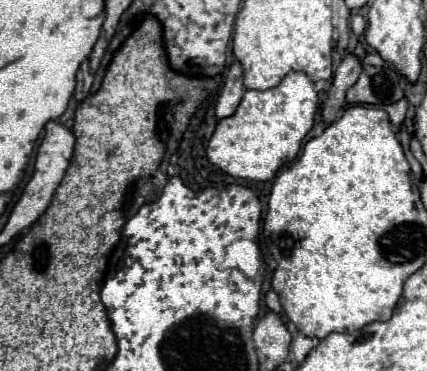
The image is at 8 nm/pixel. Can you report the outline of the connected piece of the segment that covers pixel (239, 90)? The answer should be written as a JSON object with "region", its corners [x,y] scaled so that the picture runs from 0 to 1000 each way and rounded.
{"region":[[[546,159],[541,181],[536,181],[536,202],[527,213],[527,229],[522,229],[522,245],[513,256],[513,272],[508,272],[508,288],[504,288],[504,310],[508,321],[522,321],[522,315],[536,315],[550,305],[564,261],[574,251],[574,235],[569,235],[569,181],[555,159]]]}

